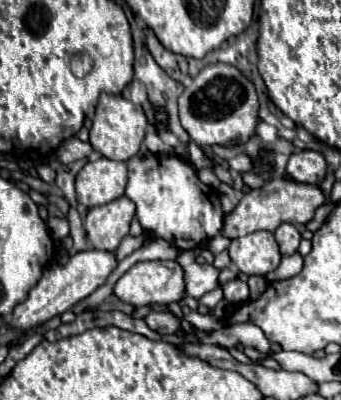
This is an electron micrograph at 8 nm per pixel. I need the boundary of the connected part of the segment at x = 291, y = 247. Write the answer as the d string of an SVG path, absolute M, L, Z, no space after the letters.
M292 224L278 226L274 236L276 236L276 242L280 246L282 256L292 256L292 254L298 252L298 244L300 244L302 238L300 238L300 232Z

